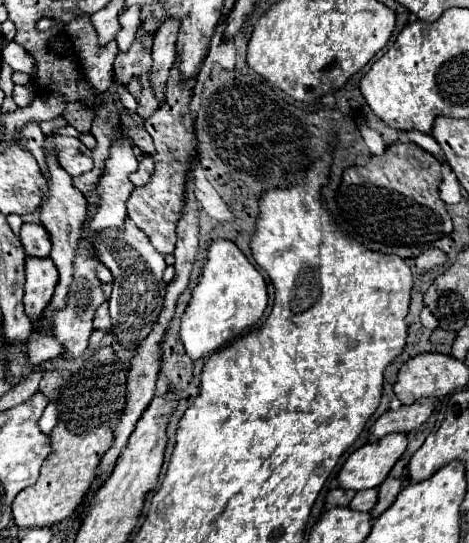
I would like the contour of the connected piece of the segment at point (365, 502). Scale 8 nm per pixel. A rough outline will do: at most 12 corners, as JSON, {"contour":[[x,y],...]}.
{"contour":[[377,489],[355,493],[349,507],[371,511],[377,503]]}

